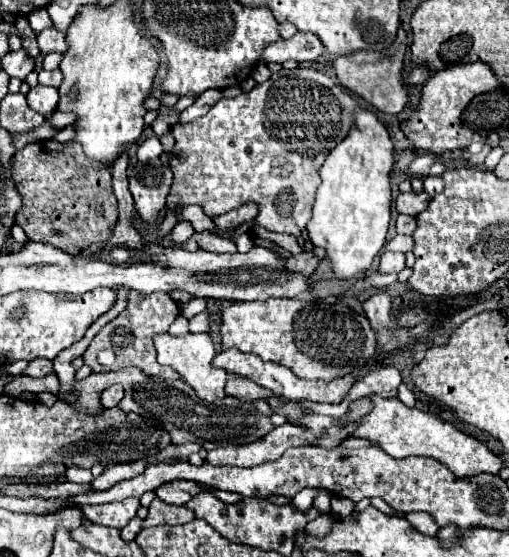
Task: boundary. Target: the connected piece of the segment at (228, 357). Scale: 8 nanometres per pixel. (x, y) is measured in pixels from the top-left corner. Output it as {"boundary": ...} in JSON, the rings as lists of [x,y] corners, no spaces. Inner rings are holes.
{"boundary":[[[225,350],[225,352],[219,352],[215,358],[213,358],[213,366],[217,368],[223,368],[227,372],[233,372],[233,374],[239,374],[239,376],[245,376],[249,380],[253,380],[255,384],[263,386],[263,388],[269,388],[271,392],[275,392],[277,396],[285,398],[285,400],[309,400],[309,402],[329,402],[329,404],[339,404],[351,390],[351,386],[357,382],[357,378],[353,378],[351,374],[343,376],[343,378],[335,378],[331,382],[325,382],[325,380],[303,380],[299,376],[295,376],[291,370],[287,370],[285,366],[279,366],[275,362],[263,362],[261,358],[257,358],[255,354],[243,354],[239,350]]]}

